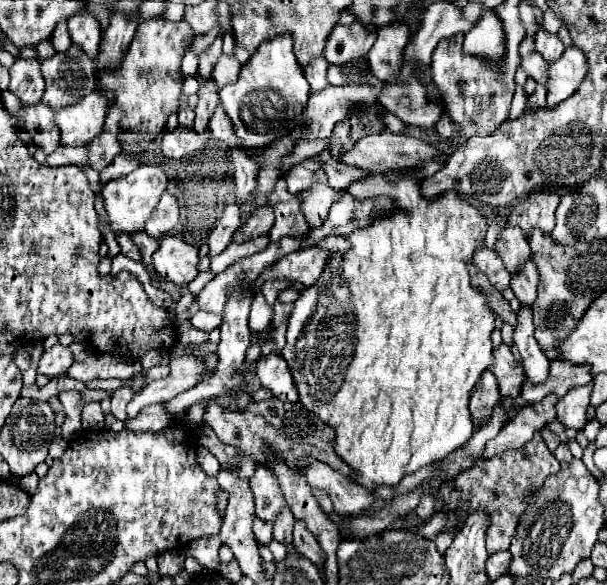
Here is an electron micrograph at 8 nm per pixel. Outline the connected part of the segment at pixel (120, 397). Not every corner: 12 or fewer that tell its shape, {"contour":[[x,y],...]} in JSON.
{"contour":[[118,388],[112,396],[112,414],[126,420],[124,408],[134,390]]}

